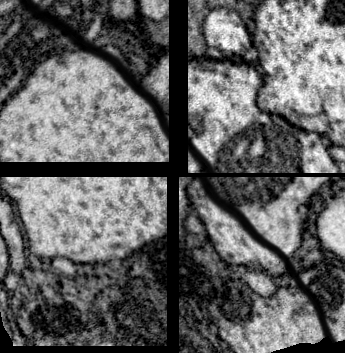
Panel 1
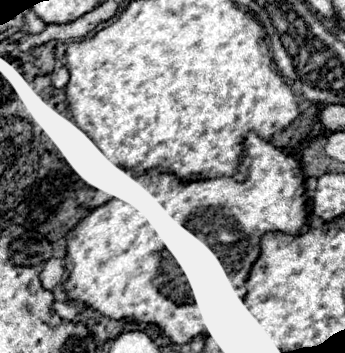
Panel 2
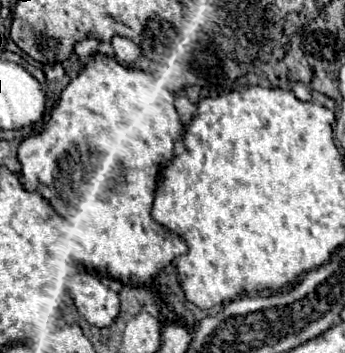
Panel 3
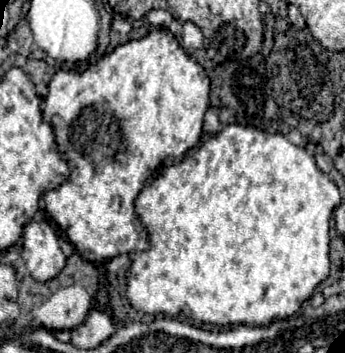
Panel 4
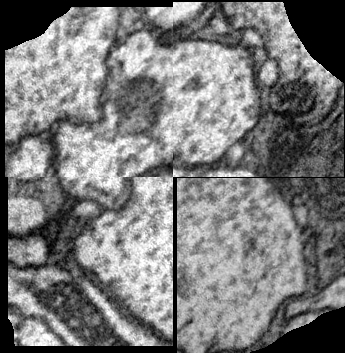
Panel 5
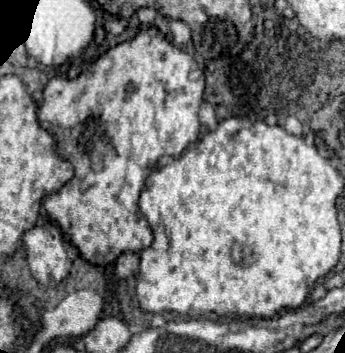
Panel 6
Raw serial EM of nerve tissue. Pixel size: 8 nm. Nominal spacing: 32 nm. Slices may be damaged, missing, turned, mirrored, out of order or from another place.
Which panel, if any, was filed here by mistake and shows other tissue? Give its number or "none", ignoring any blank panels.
none

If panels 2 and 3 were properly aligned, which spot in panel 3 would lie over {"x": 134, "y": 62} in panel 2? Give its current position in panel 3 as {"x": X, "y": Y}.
{"x": 292, "y": 167}

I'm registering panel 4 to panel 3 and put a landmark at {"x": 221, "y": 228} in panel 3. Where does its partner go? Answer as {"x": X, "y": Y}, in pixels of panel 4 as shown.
{"x": 188, "y": 248}

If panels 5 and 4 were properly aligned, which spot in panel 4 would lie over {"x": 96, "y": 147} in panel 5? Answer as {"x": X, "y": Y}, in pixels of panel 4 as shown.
{"x": 86, "y": 194}

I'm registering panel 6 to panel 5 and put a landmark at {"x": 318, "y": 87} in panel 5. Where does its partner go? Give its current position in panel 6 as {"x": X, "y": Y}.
{"x": 229, "y": 13}

